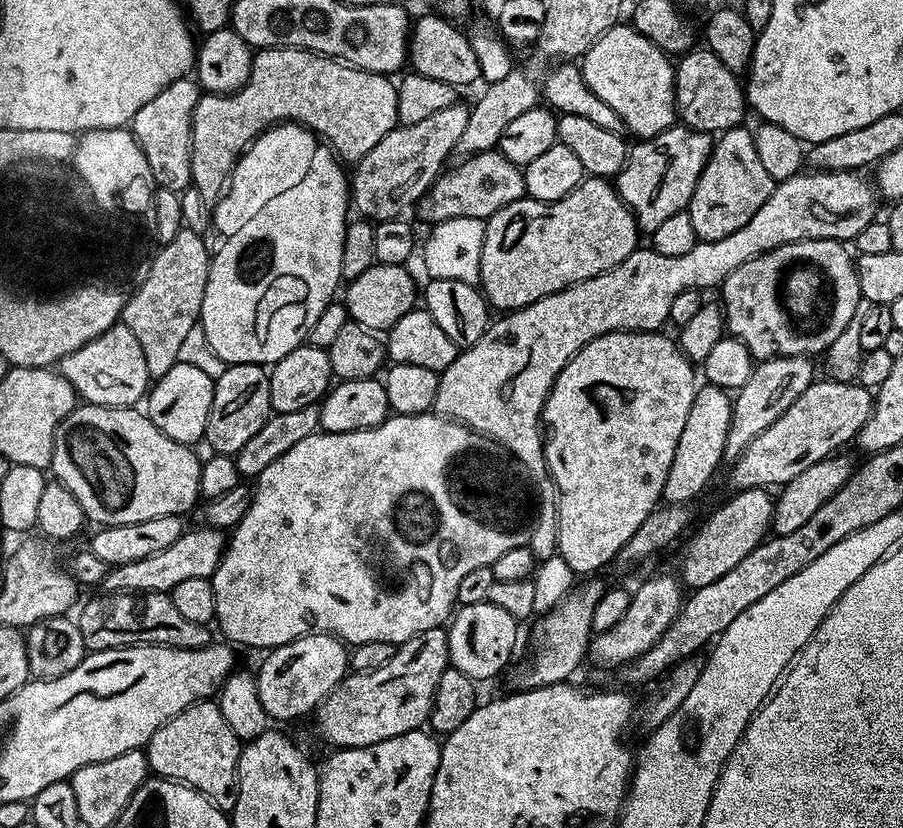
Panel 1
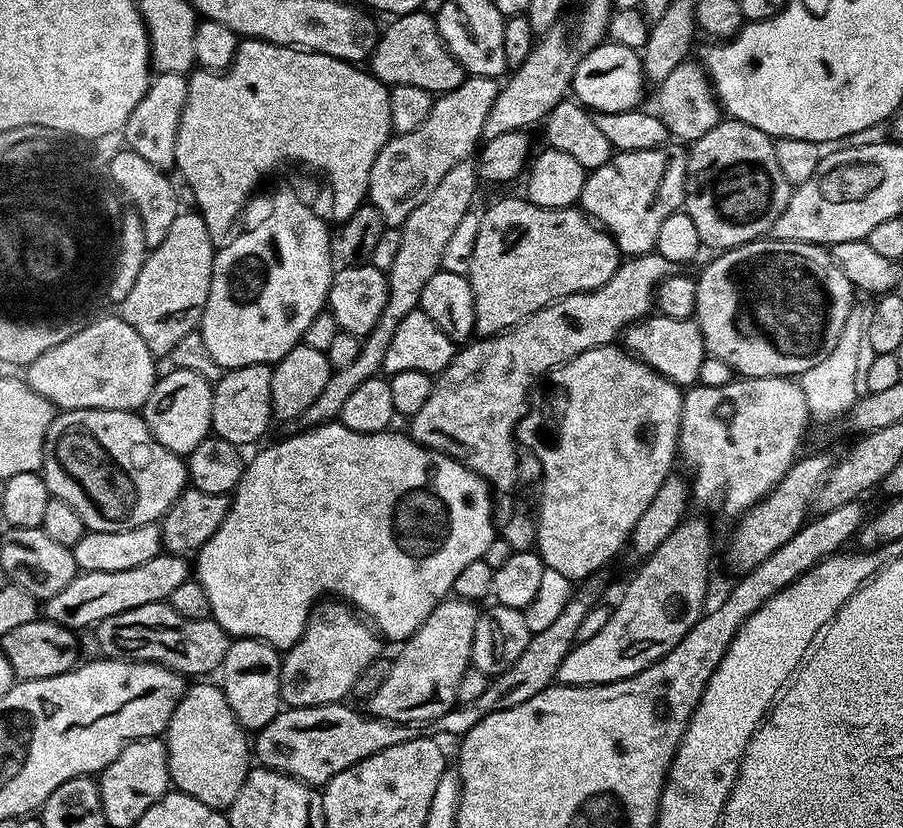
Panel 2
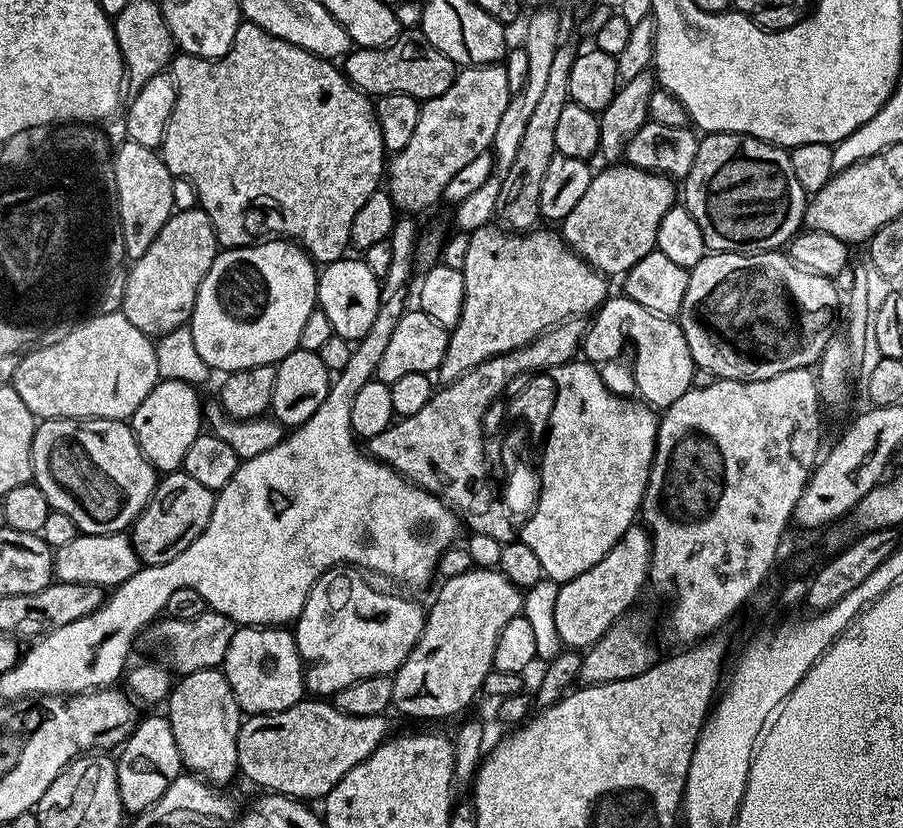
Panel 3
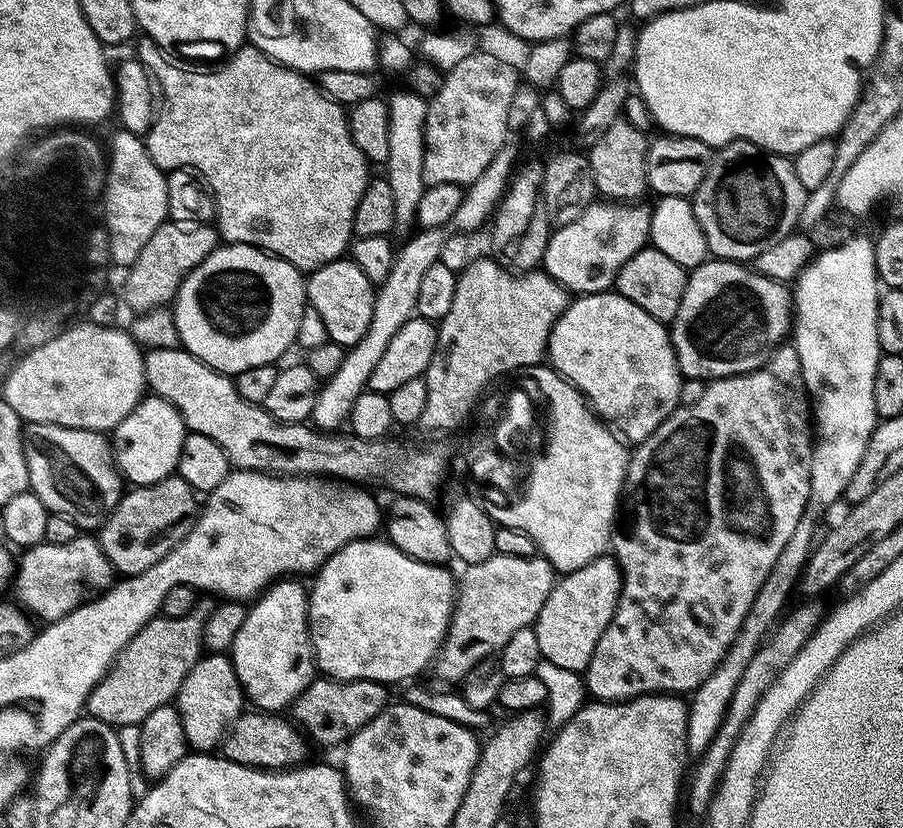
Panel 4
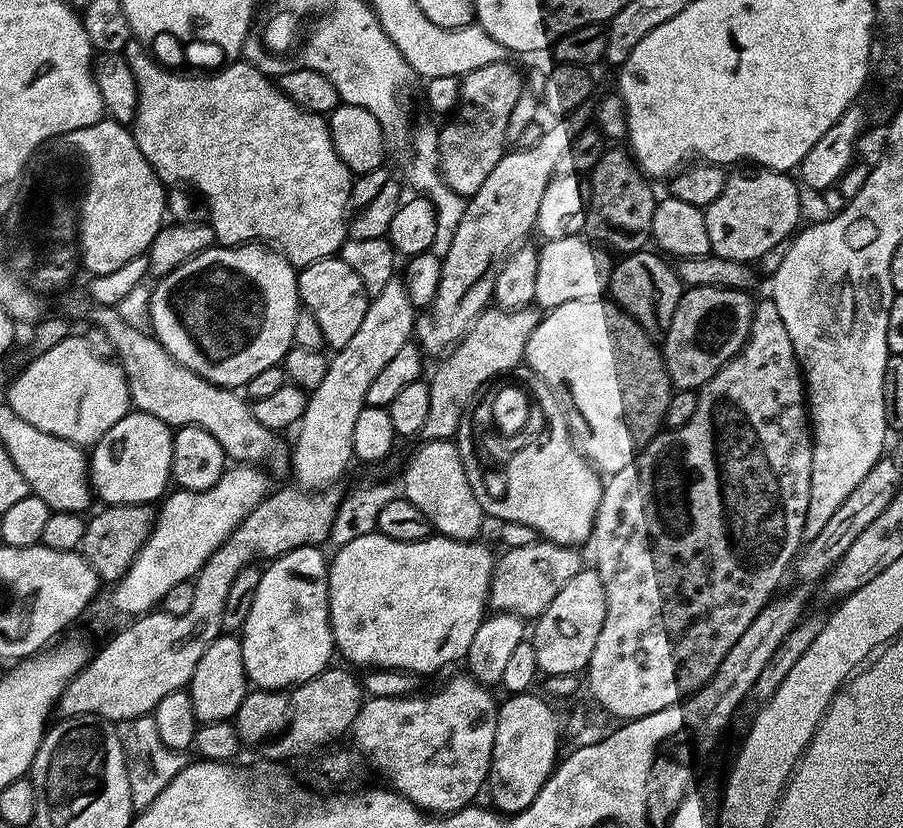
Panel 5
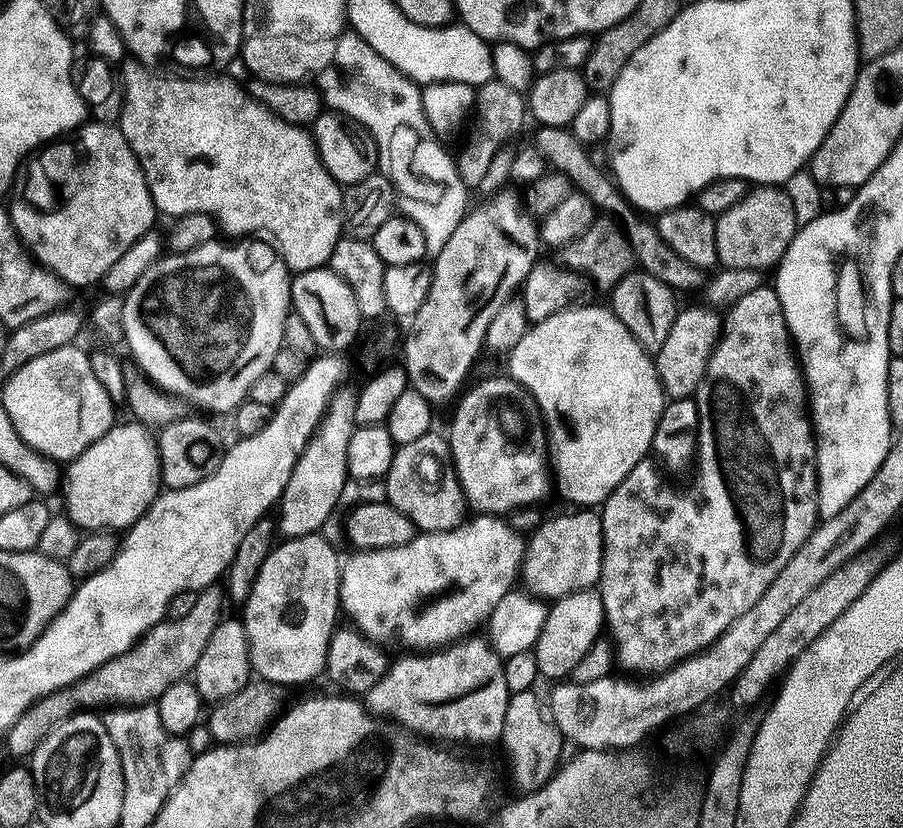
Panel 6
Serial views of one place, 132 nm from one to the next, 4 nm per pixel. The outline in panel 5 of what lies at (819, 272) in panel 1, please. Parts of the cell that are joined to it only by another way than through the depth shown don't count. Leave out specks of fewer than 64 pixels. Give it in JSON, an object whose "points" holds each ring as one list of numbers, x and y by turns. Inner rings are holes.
{"points":[[688,288,683,293,674,310,674,318,670,322,670,330,662,338,662,355,668,371,668,379,673,389,699,390,708,383,723,364,729,364,744,348,748,335,752,333,752,313,754,300,747,291,739,288]]}

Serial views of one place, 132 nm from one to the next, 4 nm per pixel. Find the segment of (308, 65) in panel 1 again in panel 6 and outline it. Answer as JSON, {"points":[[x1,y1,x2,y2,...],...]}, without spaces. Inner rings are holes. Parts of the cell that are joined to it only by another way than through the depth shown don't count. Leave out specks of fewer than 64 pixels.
{"points":[[135,58,123,61,124,105,118,127,144,171,157,209,171,218,188,216,191,212,213,213,218,217,219,227,233,232,236,238,265,232,272,236,268,238,293,273,325,267,345,231,344,192,320,161,311,135,278,118,278,114,252,99,241,85,239,88,224,74,183,80,180,74,159,76,156,72,159,71]]}

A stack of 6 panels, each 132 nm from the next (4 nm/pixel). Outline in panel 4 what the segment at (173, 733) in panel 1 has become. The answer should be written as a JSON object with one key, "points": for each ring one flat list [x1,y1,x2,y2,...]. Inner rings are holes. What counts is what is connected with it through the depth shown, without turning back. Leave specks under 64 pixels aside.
{"points":[[224,654,201,655,190,674,186,674,186,682,182,682,174,707,182,718,184,739,189,749,200,754,219,749,229,728,246,708,246,697,240,688,231,659]]}

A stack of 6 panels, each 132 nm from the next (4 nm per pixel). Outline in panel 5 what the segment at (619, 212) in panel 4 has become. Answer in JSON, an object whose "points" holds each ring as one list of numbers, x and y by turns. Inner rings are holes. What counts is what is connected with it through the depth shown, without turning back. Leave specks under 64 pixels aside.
{"points":[[583,235,544,240,539,254,538,278,534,278,534,301,541,309,557,308,562,306,562,302,598,300,609,291,613,257,601,245]]}

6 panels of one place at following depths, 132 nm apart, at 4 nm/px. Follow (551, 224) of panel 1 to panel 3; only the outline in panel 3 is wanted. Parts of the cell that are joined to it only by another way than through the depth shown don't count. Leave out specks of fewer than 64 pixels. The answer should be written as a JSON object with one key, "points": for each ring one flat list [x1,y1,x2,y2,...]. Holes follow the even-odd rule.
{"points":[[491,223,474,230,468,236,466,262,462,269,466,286,462,318,458,318,458,326,451,328,448,333,446,354,438,369,441,381,457,380,462,374,474,370,474,366,490,358,525,348,530,341,537,340,557,324,583,317,583,312,595,313,596,309,609,299,609,281,603,272,591,268,573,248,565,244,563,236,555,231,540,231,514,232]]}

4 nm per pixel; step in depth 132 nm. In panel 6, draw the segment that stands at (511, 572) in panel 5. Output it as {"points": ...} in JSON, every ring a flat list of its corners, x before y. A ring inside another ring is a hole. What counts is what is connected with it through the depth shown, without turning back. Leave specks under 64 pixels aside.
{"points":[[572,510,569,516,548,520,527,541,522,580,539,597,559,598,571,592,583,592,600,583,604,557,604,535,599,515,592,510],[593,512,593,513,592,513]]}

